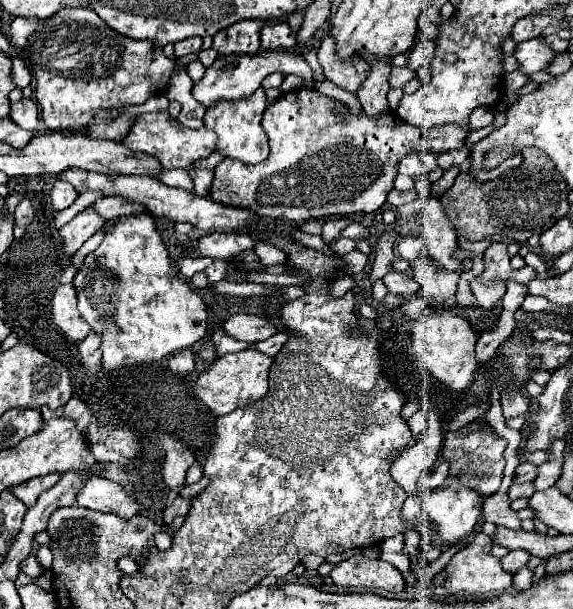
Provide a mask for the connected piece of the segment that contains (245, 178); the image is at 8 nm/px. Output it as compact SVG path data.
M304 86L284 92L276 102L272 102L264 112L262 128L270 140L270 156L254 166L224 158L214 170L210 196L212 200L226 206L252 208L258 216L282 218L294 224L310 218L376 212L386 202L388 192L394 188L394 178L398 174L398 162L402 156L406 156L410 150L430 150L440 154L446 150L462 148L466 136L470 134L468 126L458 124L442 124L434 130L420 130L408 122L402 122L402 118L398 118L398 114L392 110L376 116L368 116L366 112L352 114L346 104L320 94L316 88Z

